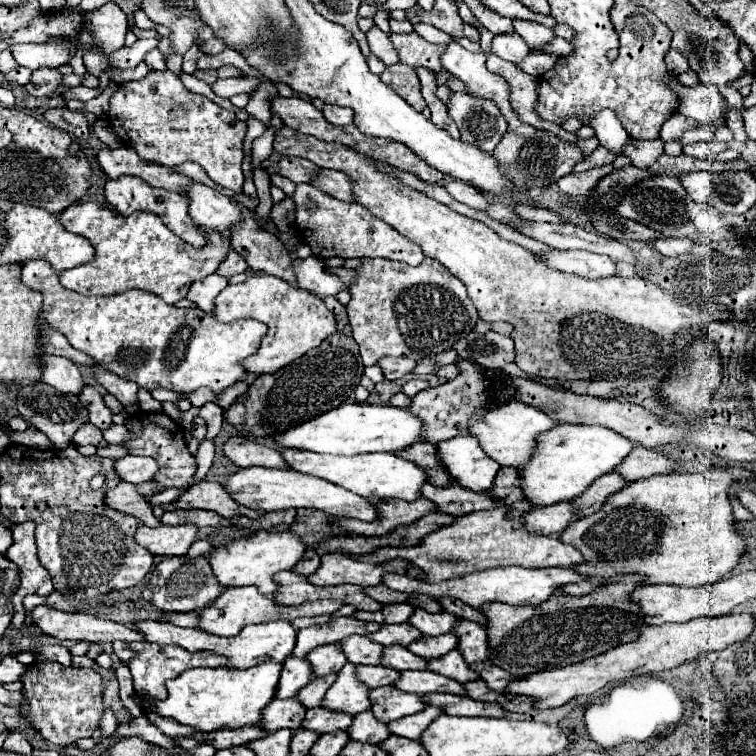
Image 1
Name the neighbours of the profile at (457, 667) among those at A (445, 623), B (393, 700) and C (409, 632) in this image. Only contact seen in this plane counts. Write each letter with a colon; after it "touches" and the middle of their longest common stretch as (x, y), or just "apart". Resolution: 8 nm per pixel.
A: apart
B: apart
C: apart

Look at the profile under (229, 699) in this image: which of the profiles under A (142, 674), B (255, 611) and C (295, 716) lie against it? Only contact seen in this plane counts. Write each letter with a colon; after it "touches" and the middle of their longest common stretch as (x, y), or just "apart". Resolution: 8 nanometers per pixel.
A: touches (173, 678)
B: apart
C: touches (263, 708)

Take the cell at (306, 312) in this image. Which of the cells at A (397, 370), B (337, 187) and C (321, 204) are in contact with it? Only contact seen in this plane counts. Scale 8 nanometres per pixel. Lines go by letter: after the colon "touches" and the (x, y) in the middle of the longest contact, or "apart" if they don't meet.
A: apart
B: apart
C: apart

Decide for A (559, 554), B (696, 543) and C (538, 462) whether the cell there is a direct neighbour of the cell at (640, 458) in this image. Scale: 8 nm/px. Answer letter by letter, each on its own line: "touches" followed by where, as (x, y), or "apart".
A: apart
B: touches (651, 476)
C: touches (623, 458)

